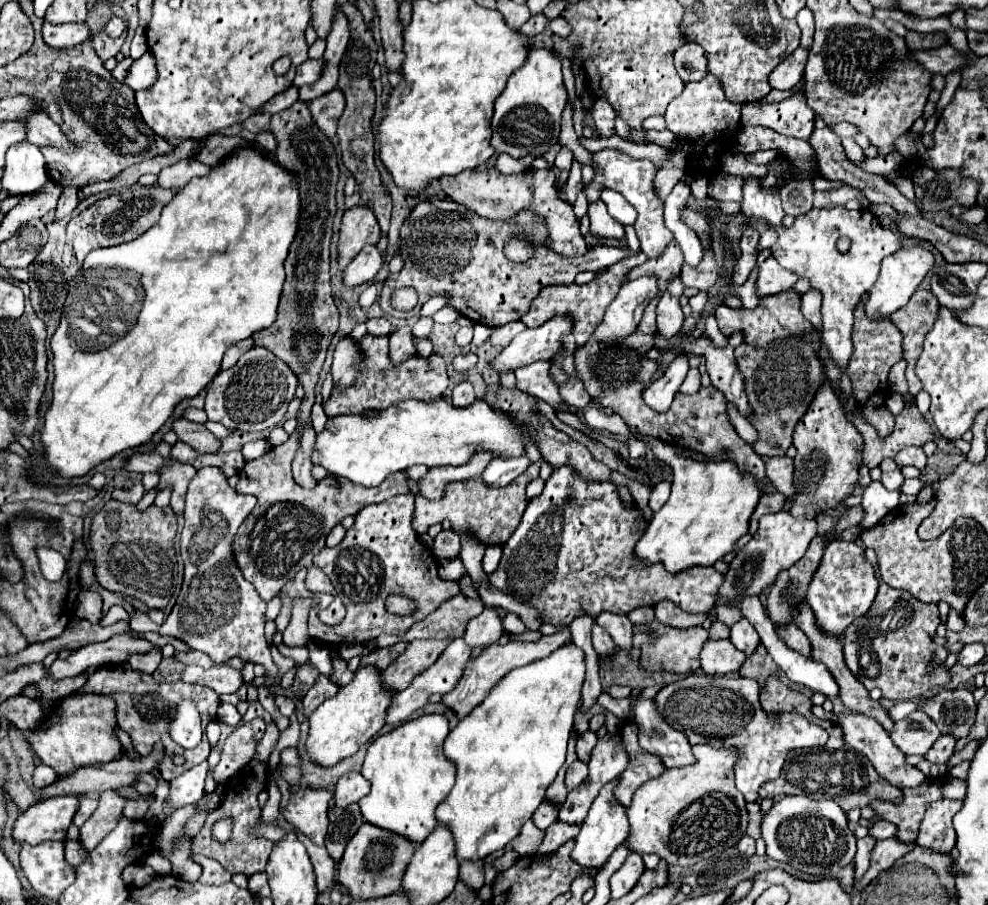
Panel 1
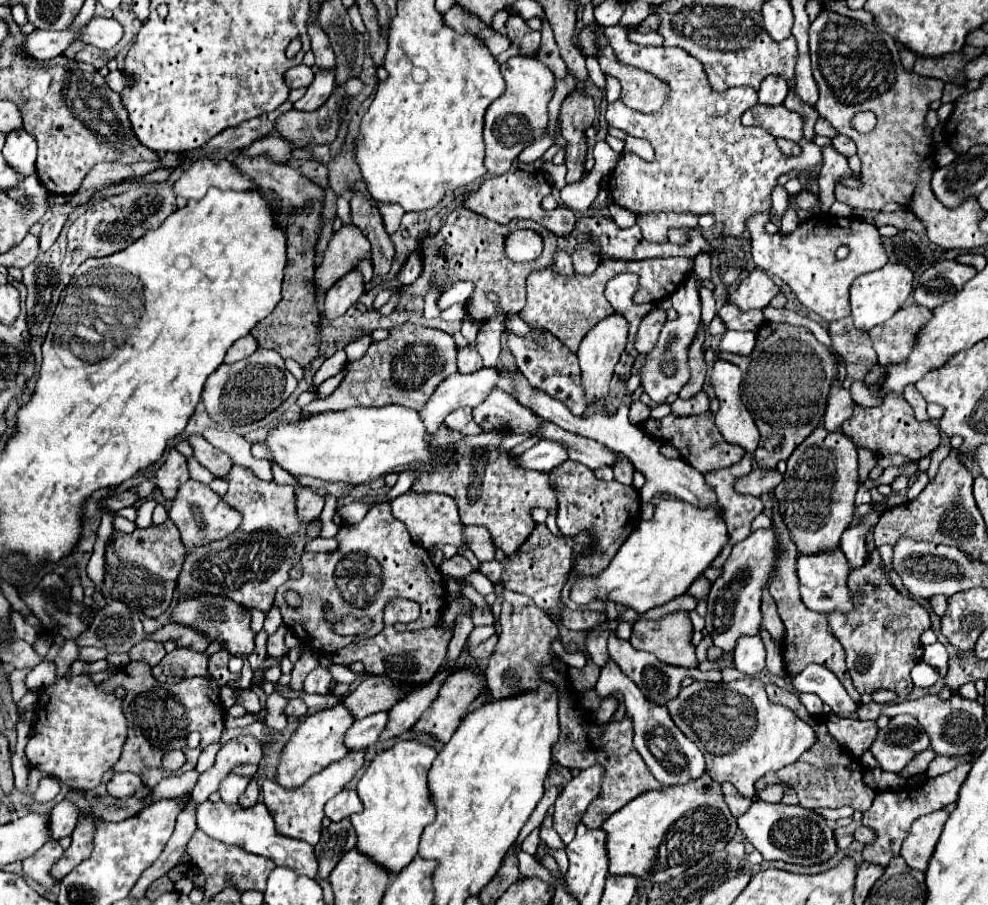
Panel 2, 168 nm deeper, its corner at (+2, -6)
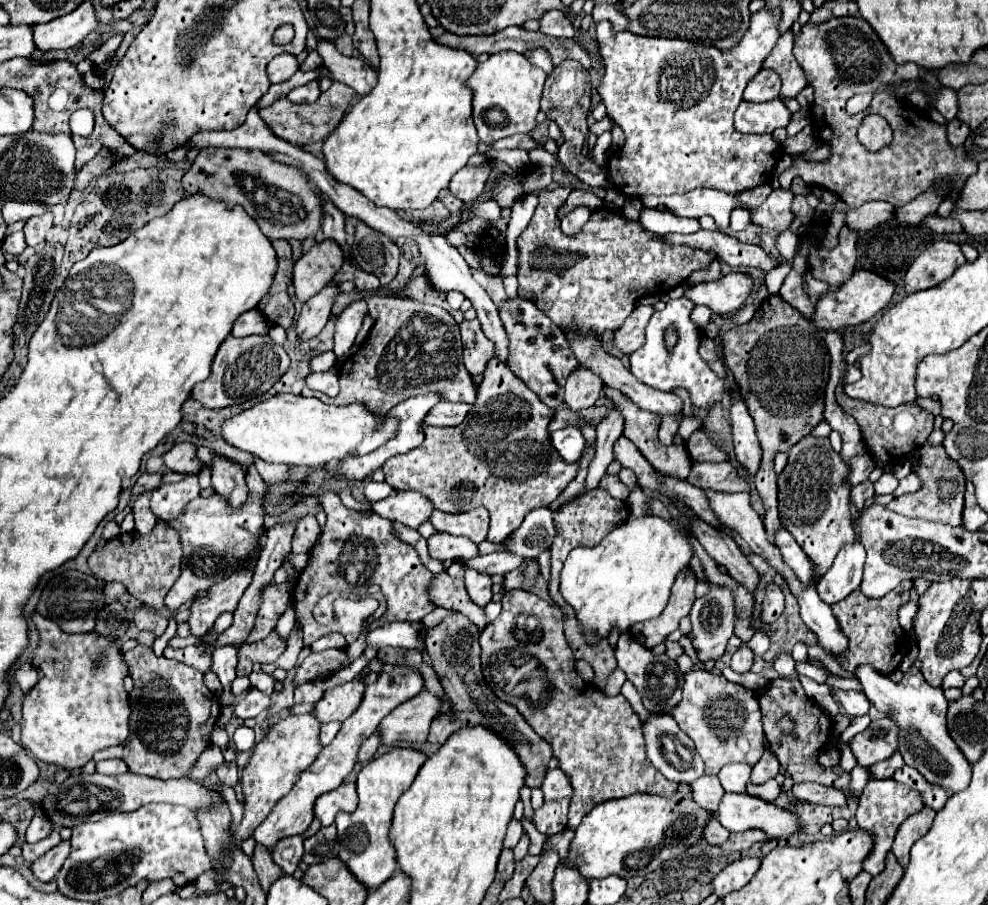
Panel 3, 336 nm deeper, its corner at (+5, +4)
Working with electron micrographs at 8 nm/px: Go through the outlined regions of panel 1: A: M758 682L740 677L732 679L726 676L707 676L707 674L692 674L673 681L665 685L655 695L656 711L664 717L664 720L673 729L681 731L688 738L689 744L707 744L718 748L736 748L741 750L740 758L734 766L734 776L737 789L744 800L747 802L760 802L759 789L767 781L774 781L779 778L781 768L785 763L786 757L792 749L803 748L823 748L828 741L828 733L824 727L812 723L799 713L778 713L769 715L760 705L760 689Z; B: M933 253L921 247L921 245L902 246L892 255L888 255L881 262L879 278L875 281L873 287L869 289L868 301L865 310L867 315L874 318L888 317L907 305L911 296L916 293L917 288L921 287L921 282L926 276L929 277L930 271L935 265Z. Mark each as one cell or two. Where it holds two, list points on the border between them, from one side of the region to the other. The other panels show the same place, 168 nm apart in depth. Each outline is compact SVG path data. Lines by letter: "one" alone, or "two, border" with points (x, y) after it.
A: one
B: one

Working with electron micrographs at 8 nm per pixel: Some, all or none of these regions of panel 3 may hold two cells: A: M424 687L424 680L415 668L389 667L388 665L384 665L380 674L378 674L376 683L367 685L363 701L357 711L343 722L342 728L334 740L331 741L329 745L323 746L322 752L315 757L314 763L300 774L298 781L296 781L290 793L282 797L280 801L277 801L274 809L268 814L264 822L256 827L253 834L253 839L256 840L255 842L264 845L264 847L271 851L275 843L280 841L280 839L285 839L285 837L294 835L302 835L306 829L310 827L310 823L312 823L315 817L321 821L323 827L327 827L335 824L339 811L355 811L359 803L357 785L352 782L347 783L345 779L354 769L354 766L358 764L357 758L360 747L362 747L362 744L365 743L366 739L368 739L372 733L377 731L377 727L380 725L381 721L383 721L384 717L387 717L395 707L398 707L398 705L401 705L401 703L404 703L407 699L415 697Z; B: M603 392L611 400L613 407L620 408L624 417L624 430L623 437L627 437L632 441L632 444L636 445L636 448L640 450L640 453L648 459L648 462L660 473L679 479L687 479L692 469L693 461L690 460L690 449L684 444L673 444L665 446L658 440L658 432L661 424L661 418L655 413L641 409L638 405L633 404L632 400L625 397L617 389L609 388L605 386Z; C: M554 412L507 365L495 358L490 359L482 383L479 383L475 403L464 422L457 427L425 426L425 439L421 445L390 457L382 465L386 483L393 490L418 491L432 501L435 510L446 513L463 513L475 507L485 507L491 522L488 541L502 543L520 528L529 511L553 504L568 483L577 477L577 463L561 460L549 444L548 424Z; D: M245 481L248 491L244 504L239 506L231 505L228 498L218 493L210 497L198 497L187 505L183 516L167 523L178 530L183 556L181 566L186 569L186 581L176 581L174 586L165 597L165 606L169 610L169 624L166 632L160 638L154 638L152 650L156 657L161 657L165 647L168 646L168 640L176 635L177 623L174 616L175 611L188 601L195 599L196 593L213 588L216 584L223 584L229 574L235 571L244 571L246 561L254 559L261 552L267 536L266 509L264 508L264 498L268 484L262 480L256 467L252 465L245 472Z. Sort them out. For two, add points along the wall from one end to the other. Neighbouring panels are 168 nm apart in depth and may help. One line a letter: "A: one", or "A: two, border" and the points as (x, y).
A: two, border (344, 782), (336, 788), (324, 792), (315, 801), (313, 804), (313, 814), (315, 816)
B: one
C: one
D: one

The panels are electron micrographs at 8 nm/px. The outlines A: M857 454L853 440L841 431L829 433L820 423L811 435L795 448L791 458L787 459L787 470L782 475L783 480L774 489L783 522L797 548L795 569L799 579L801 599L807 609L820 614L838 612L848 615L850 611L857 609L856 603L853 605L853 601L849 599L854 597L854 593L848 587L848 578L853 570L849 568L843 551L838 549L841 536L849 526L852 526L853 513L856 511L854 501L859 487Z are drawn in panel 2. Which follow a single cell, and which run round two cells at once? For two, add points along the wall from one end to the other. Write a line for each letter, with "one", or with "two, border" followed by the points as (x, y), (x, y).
A: two, border (837, 548), (819, 554), (797, 552)

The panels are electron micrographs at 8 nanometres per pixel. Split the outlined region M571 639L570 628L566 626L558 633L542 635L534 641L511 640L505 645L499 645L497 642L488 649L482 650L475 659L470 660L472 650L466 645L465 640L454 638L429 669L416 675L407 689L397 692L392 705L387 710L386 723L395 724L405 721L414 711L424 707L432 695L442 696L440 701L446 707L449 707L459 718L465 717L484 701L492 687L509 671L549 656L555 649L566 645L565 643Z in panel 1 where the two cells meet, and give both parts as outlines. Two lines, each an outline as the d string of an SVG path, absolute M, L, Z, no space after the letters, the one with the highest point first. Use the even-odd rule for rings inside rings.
M568 626L563 627L558 633L552 635L542 635L538 640L511 640L505 645L499 645L495 643L489 646L488 649L484 649L473 660L469 660L466 663L463 677L457 682L457 685L453 691L442 696L440 700L446 707L449 707L459 718L465 717L472 709L475 709L477 705L482 703L489 694L489 691L496 685L497 682L505 677L509 671L516 667L524 667L537 661L537 659L543 659L549 656L555 649L561 648L566 645L568 641L571 641L572 635Z
M454 638L453 641L450 641L449 646L446 647L445 651L441 653L440 657L438 657L437 661L433 662L433 665L431 665L429 669L416 675L407 689L397 692L392 705L389 706L389 710L387 710L386 723L395 724L403 722L411 716L414 711L424 707L432 695L443 696L453 691L457 682L463 677L466 663L469 662L469 657L472 654L471 651L462 638Z

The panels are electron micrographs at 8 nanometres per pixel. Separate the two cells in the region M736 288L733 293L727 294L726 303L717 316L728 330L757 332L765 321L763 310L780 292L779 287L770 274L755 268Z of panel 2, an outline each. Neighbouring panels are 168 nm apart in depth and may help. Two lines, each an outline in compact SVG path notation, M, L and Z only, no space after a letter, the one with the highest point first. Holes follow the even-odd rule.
M761 268L749 272L747 279L738 284L733 293L727 294L726 302L732 303L740 311L760 310L769 306L771 299L780 292L770 274Z
M728 302L719 309L717 316L723 321L726 329L740 332L757 332L765 321L760 310L740 311Z

